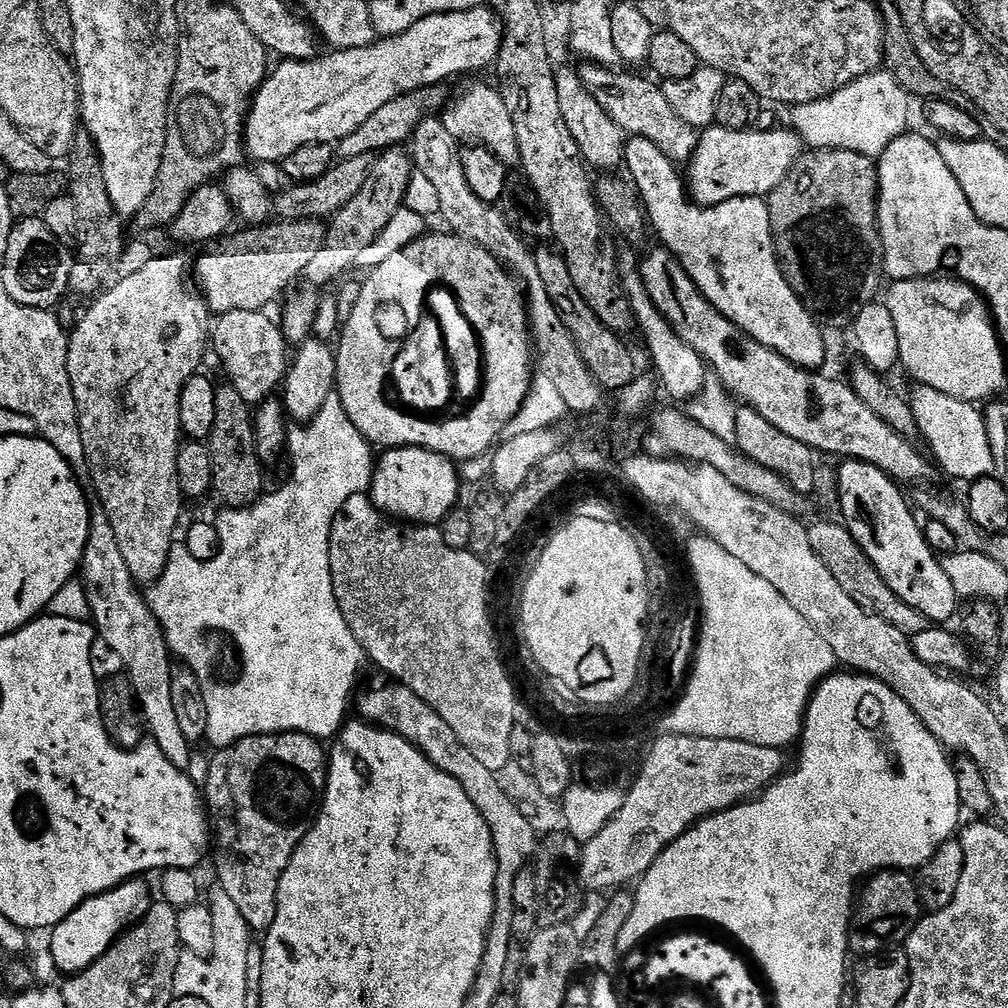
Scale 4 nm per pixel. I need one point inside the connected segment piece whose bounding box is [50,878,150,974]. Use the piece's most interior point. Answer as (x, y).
(86, 934)

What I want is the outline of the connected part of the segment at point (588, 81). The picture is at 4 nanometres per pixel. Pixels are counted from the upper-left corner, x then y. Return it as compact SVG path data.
M597 63L581 64L578 71L586 90L598 98L598 106L602 106L602 110L606 110L606 114L618 122L625 134L646 138L654 142L654 146L658 146L658 150L662 150L662 154L666 154L666 158L670 158L673 164L687 165L700 141L697 129L691 128L670 107L663 87L655 79L652 81L644 76L631 76L628 72L618 72L620 70L615 67L603 67Z

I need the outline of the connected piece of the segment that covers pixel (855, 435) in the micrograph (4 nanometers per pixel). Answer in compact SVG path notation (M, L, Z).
M656 246L645 260L643 257L639 269L654 306L658 306L686 346L704 359L737 401L758 410L770 426L778 426L782 434L798 438L798 442L817 454L829 452L839 458L873 464L905 485L924 480L931 474L933 465L929 457L912 448L908 441L911 439L905 433L894 430L874 414L874 410L858 398L851 383L844 381L843 384L832 376L823 376L825 373L820 370L799 368L782 358L782 354L754 342L754 338L738 330L730 318L726 318L702 295L690 274L686 274L667 248Z

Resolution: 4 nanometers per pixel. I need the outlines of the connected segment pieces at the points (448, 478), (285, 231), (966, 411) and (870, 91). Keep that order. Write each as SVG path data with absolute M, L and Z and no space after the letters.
M428 448L387 449L377 459L376 471L372 473L372 486L370 489L372 504L378 511L395 518L397 521L409 524L435 525L437 522L443 521L444 517L453 508L457 507L462 491L462 483L460 484L460 476L456 473L456 468L457 465L448 457L438 452L432 452Z
M305 218L303 220L269 222L263 226L248 226L243 230L245 232L233 231L215 241L209 247L212 248L209 252L202 253L197 260L194 260L194 280L198 285L200 295L208 303L209 313L219 314L230 310L259 312L267 309L269 307L267 304L271 300L278 299L277 301L279 301L293 287L291 284L296 279L299 281L303 277L306 266L310 266L314 254L318 254L324 241L326 228L319 219Z
M916 384L913 387L910 403L916 419L916 432L924 435L924 440L936 455L935 463L948 476L956 480L971 482L993 475L996 470L994 454L990 450L990 438L986 432L983 411L971 400L950 398L950 394L942 394L942 390L934 390L934 386Z
M877 70L818 102L795 105L791 109L791 127L809 149L854 150L878 158L894 138L909 131L908 103L908 91L898 86L896 79L886 70Z

